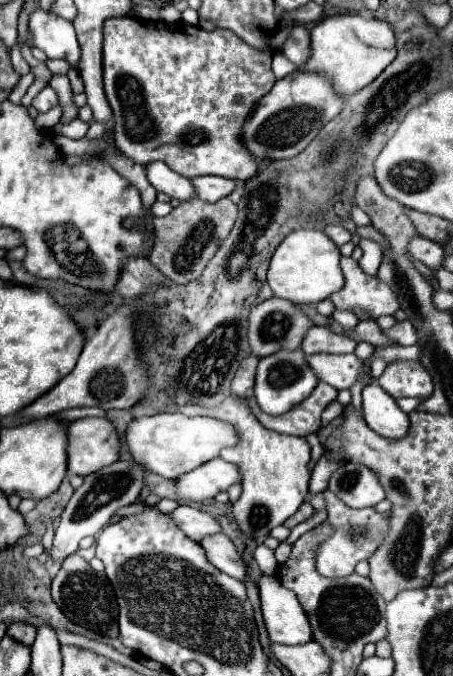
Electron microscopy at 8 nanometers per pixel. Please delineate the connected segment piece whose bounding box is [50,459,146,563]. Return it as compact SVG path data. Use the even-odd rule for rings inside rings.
M120 459L88 477L84 477L84 483L74 491L70 503L66 505L58 529L54 533L54 547L50 549L50 557L54 563L64 561L68 555L76 553L80 539L84 537L94 537L96 533L102 531L106 523L116 515L120 507L136 503L136 499L142 493L144 487L144 467L134 463L132 459Z

